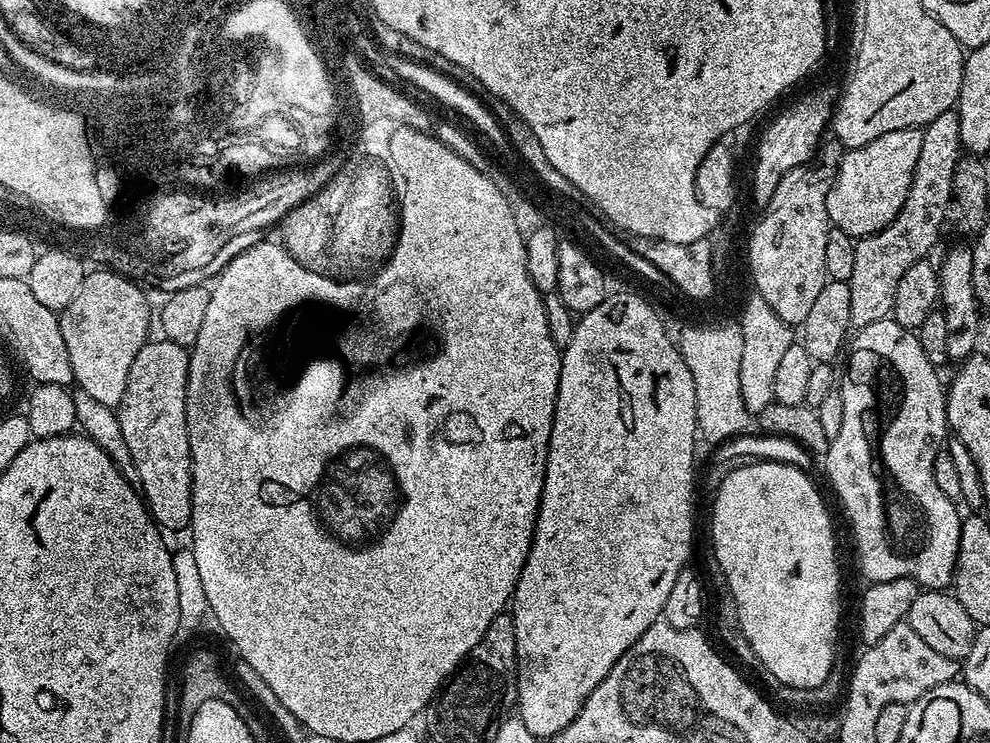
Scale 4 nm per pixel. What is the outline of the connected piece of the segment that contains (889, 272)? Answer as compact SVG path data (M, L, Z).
M955 110L938 114L938 118L934 118L934 122L924 128L918 166L902 210L898 210L890 226L856 240L854 274L850 274L847 280L850 286L850 322L853 329L859 330L870 326L870 322L891 317L898 282L906 270L914 266L914 262L925 259L929 255L928 251L939 242L944 219L953 203L954 166L958 166L961 155L958 114Z

